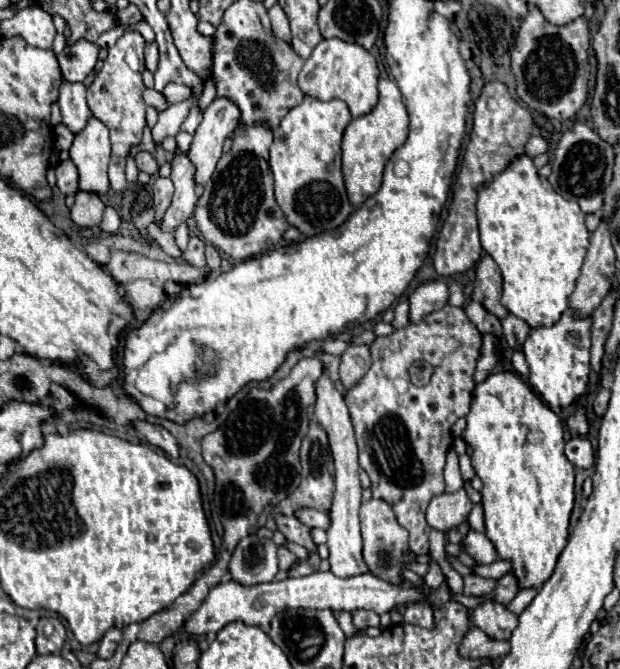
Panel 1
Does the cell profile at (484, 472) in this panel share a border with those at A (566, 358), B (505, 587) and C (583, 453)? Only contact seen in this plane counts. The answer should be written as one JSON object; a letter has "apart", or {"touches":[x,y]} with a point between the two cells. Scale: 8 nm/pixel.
{"A":{"touches":[538,395]},"B":{"touches":[516,578]},"C":{"touches":[567,457]}}

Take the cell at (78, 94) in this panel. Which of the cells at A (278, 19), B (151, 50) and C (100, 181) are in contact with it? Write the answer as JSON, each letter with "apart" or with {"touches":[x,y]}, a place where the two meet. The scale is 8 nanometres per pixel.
{"A":"apart","B":"apart","C":{"touches":[84,125]}}

